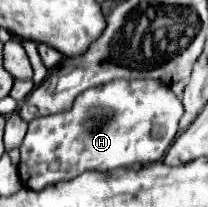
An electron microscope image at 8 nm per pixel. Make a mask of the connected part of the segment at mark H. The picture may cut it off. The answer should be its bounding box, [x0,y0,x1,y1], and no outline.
[18,80,182,190]

